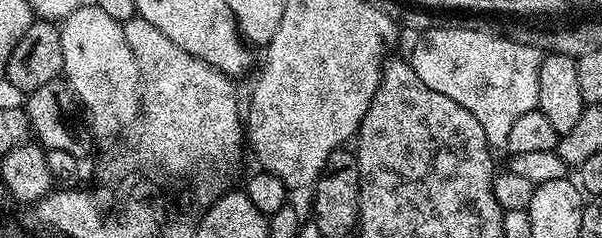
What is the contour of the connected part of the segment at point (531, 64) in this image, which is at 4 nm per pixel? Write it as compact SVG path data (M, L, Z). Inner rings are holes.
M468 25L437 28L424 32L417 47L419 61L417 72L427 87L460 103L483 127L488 142L493 147L506 146L509 132L521 115L538 108L540 93L540 63L543 53L529 45L521 45L504 34L495 34L491 29L474 30Z

